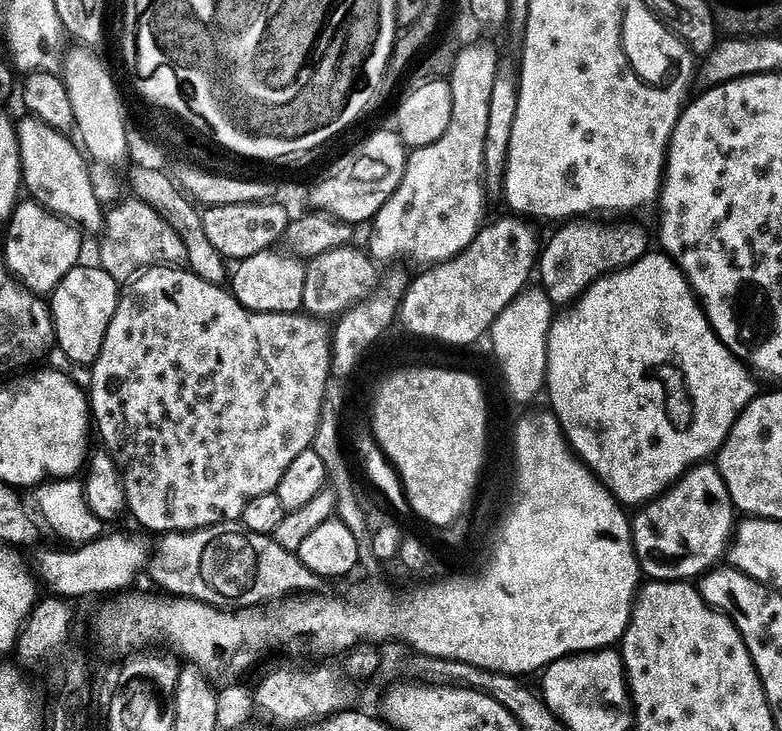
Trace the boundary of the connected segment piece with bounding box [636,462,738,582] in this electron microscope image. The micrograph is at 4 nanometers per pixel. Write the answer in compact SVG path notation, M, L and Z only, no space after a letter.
M715 463L697 464L688 471L690 474L690 498L696 500L678 502L672 512L674 522L658 522L656 532L644 536L642 542L650 546L652 552L636 552L641 573L648 580L665 580L666 582L699 581L700 577L711 572L729 555L730 545L738 523L738 509L730 498L730 490L722 478Z

